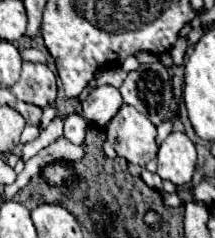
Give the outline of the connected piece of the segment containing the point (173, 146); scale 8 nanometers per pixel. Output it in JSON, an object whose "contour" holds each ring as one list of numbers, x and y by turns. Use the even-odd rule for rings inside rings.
{"contour":[[171,133,161,145,157,155,157,175,183,187,191,183,197,151,193,141,185,133]]}

